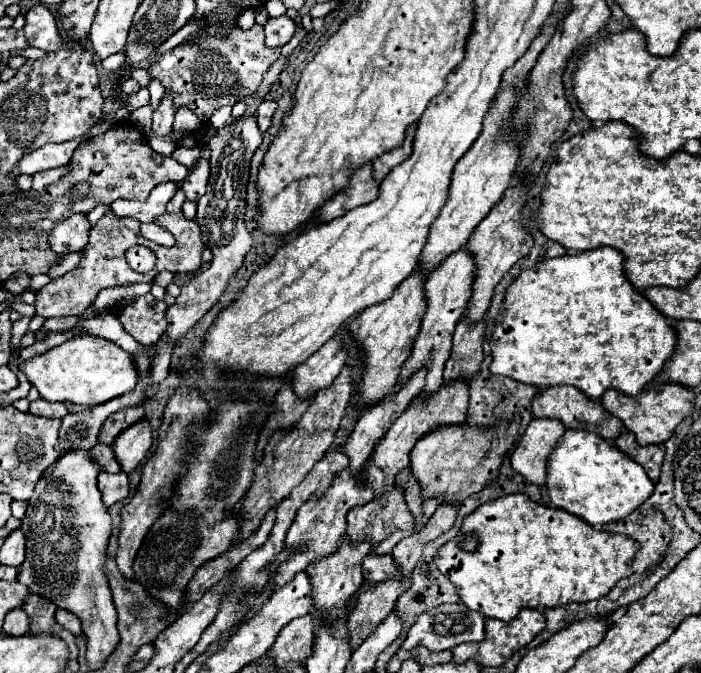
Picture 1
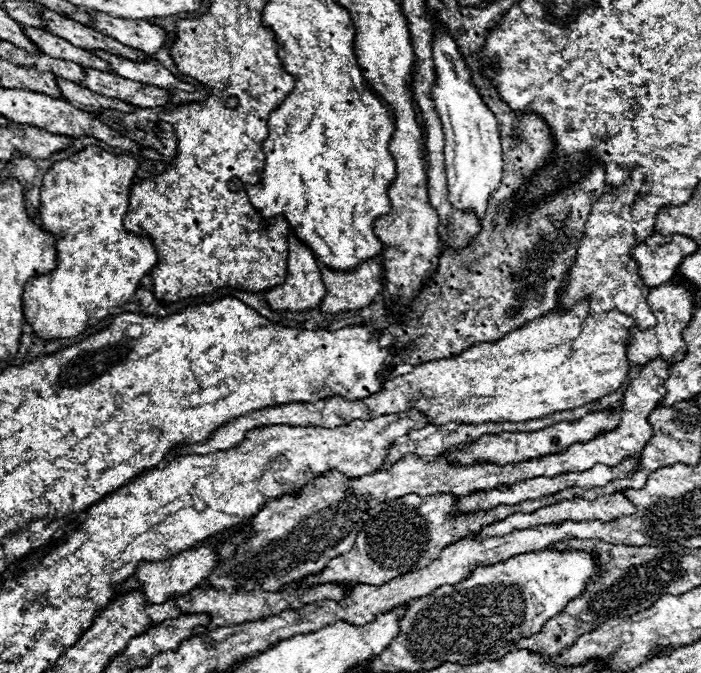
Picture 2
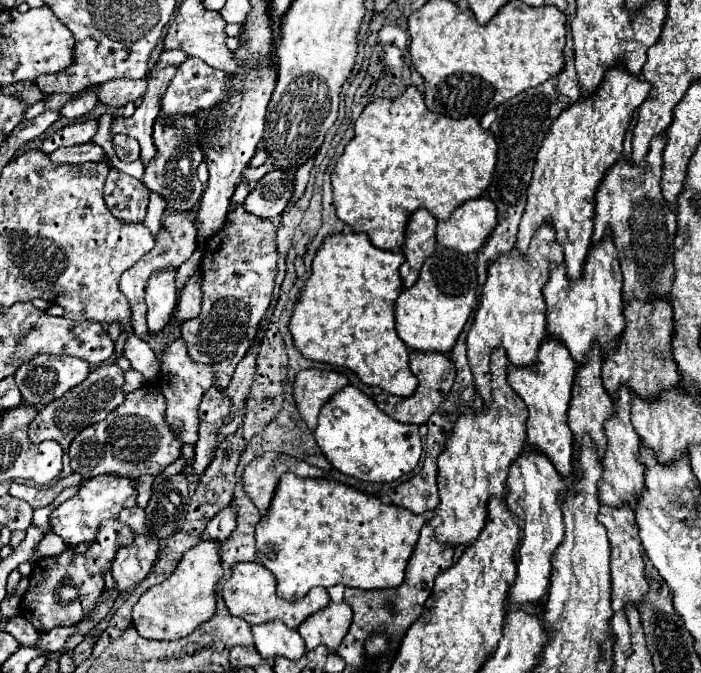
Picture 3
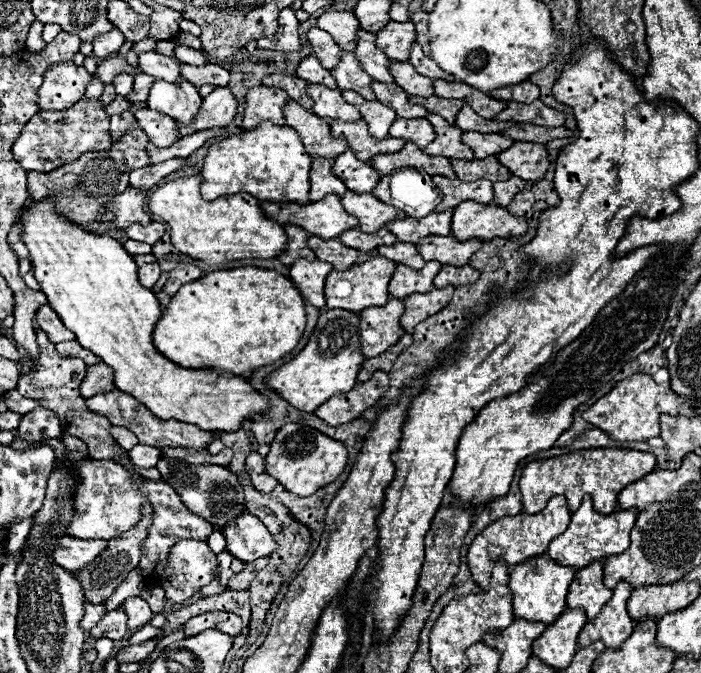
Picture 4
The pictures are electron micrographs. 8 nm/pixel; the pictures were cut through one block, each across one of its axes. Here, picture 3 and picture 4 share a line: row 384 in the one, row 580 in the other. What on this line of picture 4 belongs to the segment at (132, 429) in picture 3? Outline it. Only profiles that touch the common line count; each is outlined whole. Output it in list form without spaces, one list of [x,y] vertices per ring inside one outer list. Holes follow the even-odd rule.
[[[86,458],[82,460],[80,466],[76,466],[76,476],[78,476],[78,486],[76,486],[76,492],[74,492],[74,516],[72,520],[68,522],[68,536],[74,536],[74,538],[102,538],[102,540],[112,540],[112,538],[120,538],[124,532],[132,530],[140,518],[142,518],[142,504],[150,504],[154,508],[154,514],[152,514],[152,526],[148,528],[148,536],[144,538],[142,542],[142,558],[138,562],[138,570],[142,572],[142,578],[146,584],[156,584],[156,580],[160,578],[160,574],[164,572],[164,568],[168,566],[168,556],[170,556],[170,550],[172,550],[172,544],[178,544],[180,540],[200,540],[200,542],[206,542],[208,536],[214,532],[214,526],[208,524],[202,516],[190,512],[180,496],[174,492],[174,488],[162,480],[132,480],[130,472],[118,464],[118,462],[112,462],[112,460],[92,460],[92,458]]]

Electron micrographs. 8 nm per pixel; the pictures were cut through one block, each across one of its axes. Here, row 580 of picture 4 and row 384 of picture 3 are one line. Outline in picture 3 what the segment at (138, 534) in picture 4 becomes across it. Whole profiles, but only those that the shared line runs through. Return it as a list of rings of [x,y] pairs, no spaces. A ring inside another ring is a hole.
[[[104,362],[94,372],[90,372],[90,376],[82,384],[78,384],[76,388],[66,392],[62,398],[50,402],[38,412],[38,416],[28,428],[30,442],[38,444],[44,440],[54,440],[64,448],[64,454],[66,454],[70,442],[76,438],[78,432],[82,432],[90,424],[104,420],[116,406],[124,402],[126,396],[122,392],[122,384],[124,384],[124,372],[116,366],[116,362],[110,362],[110,364]]]

